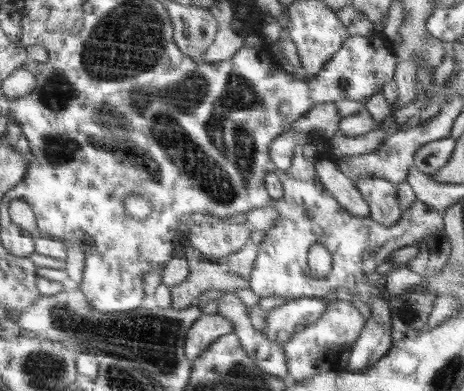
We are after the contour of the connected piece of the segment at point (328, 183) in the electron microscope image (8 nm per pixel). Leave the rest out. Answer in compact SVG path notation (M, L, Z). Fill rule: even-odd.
M317 159L315 172L327 191L350 214L357 217L365 217L371 214L373 209L364 200L362 194L358 192L354 182L340 171L336 162L329 159Z

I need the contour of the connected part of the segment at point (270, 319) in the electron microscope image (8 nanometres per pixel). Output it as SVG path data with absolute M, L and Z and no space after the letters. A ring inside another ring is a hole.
M300 297L295 299L287 299L284 305L266 311L266 327L261 331L268 336L269 343L277 342L280 346L284 346L294 334L305 326L316 323L318 319L324 315L327 301L323 298Z

